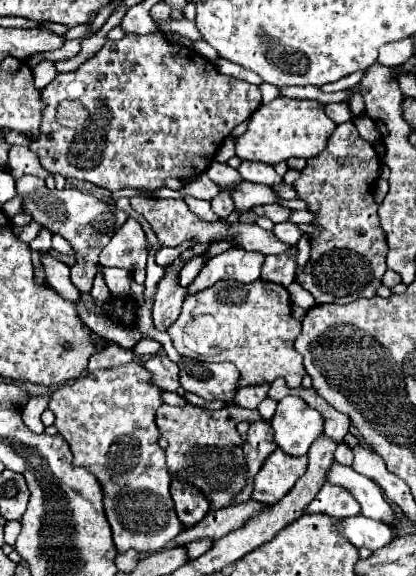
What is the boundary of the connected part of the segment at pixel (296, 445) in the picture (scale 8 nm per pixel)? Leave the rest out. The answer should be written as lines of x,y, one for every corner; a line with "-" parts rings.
299,396
283,398
271,418
273,440
289,456
305,456
323,432
323,416
309,408

